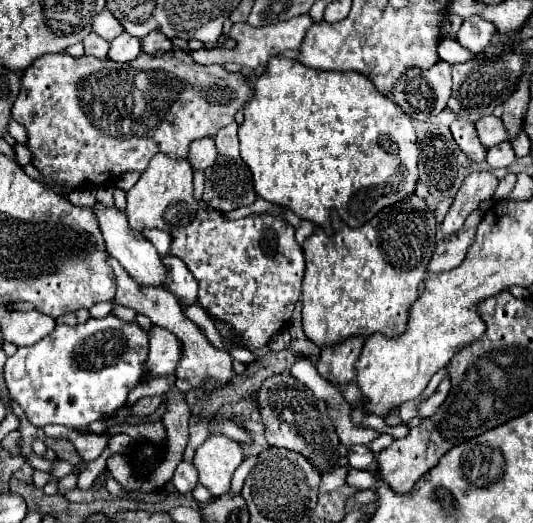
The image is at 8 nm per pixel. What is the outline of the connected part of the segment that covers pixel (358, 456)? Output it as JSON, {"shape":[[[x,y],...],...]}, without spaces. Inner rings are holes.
{"shape":[[[354,444],[352,448],[348,448],[348,464],[352,468],[360,468],[360,470],[366,470],[374,464],[376,456],[374,452],[370,452],[366,446],[362,444]]]}

